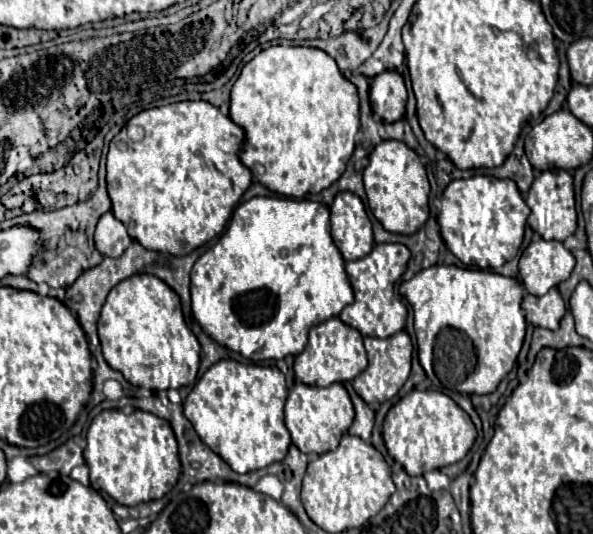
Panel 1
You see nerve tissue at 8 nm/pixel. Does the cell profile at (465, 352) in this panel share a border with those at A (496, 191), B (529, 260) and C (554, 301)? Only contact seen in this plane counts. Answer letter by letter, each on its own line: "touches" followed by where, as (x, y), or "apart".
A: touches (479, 268)
B: touches (522, 284)
C: touches (523, 308)

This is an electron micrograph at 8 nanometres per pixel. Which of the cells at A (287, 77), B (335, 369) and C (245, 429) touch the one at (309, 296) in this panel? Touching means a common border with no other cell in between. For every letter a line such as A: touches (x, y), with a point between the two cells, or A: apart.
A: touches (293, 197)
B: touches (311, 328)
C: touches (261, 362)

